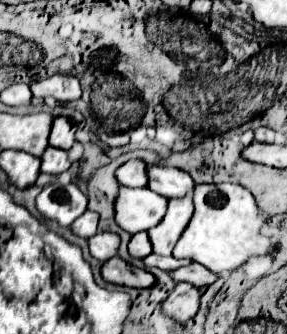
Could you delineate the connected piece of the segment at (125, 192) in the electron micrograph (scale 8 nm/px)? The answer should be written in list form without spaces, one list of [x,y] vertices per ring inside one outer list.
[[[119,186],[115,198],[115,222],[129,234],[149,230],[165,216],[167,200],[149,188]]]

